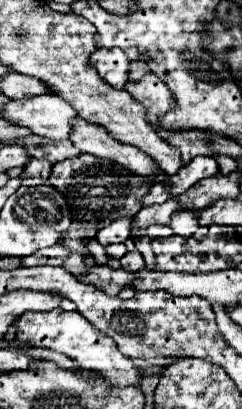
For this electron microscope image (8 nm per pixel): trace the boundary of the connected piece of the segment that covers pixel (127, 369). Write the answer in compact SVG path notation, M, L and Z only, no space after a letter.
M53 309L47 313L25 313L17 321L17 339L23 339L23 343L31 343L35 347L47 347L57 353L63 353L75 361L85 371L91 371L95 375L101 375L105 381L111 383L111 387L123 389L123 387L137 387L141 389L141 379L143 373L139 367L133 363L133 359L127 359L125 355L119 353L115 343L107 335L103 335L99 329L93 327L93 323L87 323L83 315L77 311L63 311L63 309Z

